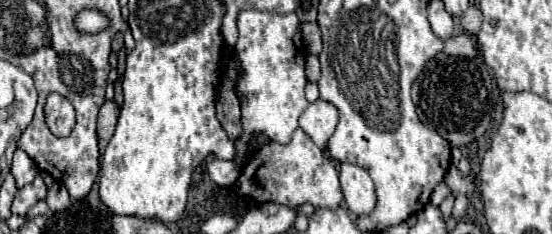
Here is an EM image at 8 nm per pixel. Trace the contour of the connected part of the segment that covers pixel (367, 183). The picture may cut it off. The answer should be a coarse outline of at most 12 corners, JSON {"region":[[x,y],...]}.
{"region":[[341,163],[339,181],[355,215],[375,207],[373,181],[363,167]]}

